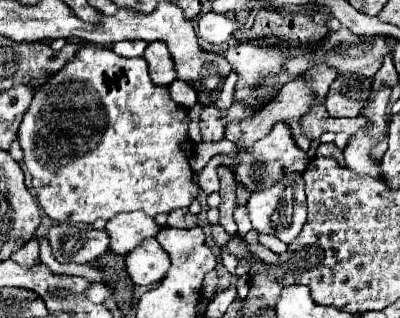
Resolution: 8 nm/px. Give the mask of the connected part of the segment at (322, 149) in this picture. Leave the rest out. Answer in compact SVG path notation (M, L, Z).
M319 144L319 148L317 148L317 156L335 158L341 166L345 164L345 162L343 162L343 154L341 154L341 150L339 150L335 144Z

